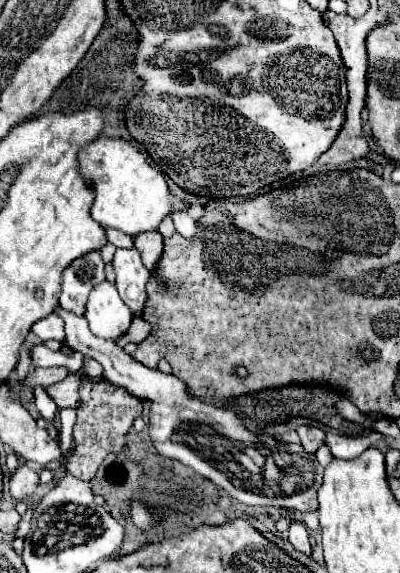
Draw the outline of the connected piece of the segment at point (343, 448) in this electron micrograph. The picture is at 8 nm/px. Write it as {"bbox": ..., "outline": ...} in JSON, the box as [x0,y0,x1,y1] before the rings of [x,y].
{"bbox":[327,431,369,459],"outline":[[[329,431],[327,445],[337,459],[355,459],[369,447],[369,439],[367,437],[345,437],[345,435],[337,435]]]}

